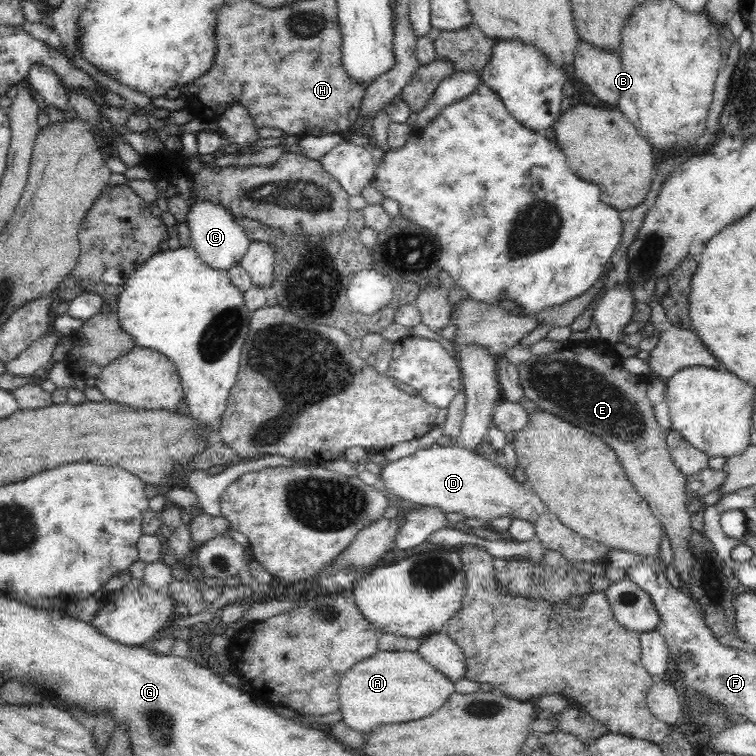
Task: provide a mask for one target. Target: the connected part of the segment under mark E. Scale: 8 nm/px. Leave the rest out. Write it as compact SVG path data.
M566 339L564 349L560 352L532 356L529 361L522 363L517 369L525 396L534 400L538 404L539 410L556 415L560 420L599 436L618 455L626 476L635 486L639 495L649 504L654 516L659 520L663 533L670 541L674 558L670 566L676 568L685 590L687 584L692 581L692 566L694 566L694 557L692 557L692 533L694 530L690 522L691 514L686 509L685 482L687 476L682 474L672 462L665 441L665 429L656 422L652 403L646 397L646 384L640 382L638 375L628 373L622 367L622 361L613 352L613 345L602 339L595 341Z

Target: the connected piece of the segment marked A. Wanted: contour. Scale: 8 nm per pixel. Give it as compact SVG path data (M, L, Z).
M378 651L352 666L338 682L339 711L346 726L368 736L375 728L387 724L407 723L435 713L455 692L454 683L442 672L435 670L418 652Z

